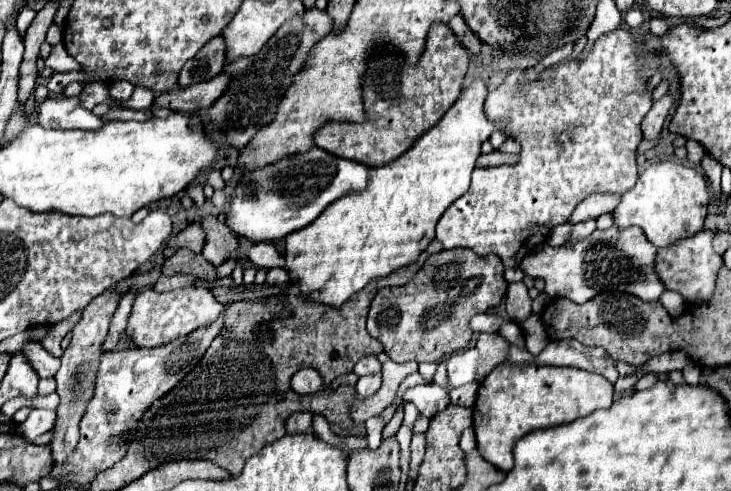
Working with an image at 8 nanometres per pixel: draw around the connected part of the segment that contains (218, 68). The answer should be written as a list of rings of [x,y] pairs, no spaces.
[[[216,36],[204,48],[200,48],[200,52],[192,60],[184,64],[178,76],[178,84],[190,86],[196,82],[212,80],[222,72],[224,64],[226,64],[226,42],[222,36]]]

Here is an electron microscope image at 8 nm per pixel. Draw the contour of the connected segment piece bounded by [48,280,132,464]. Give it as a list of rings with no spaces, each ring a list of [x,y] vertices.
[[[122,280],[120,284],[108,288],[104,294],[100,294],[96,300],[92,300],[82,314],[82,320],[72,328],[72,340],[68,344],[68,348],[62,354],[62,366],[56,372],[56,394],[60,396],[60,406],[56,408],[56,424],[52,428],[52,442],[48,444],[52,450],[52,460],[54,464],[58,460],[66,460],[76,444],[78,444],[78,424],[86,412],[88,400],[92,398],[92,392],[96,388],[96,372],[100,366],[100,356],[102,356],[102,344],[108,336],[108,324],[110,318],[122,298],[122,294],[132,286],[130,280]]]

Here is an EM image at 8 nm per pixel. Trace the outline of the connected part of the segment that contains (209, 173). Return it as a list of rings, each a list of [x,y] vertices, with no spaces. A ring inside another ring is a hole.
[[[210,168],[210,170],[206,170],[206,172],[204,172],[204,178],[206,178],[206,182],[208,182],[214,190],[224,188],[224,180],[222,180],[222,176],[220,176],[220,170]]]

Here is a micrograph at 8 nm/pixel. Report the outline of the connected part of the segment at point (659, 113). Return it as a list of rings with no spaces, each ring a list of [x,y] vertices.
[[[666,92],[660,100],[656,100],[650,108],[650,112],[644,116],[642,120],[642,132],[644,132],[644,138],[654,138],[660,134],[662,130],[662,124],[670,112],[674,104],[674,94],[672,92]]]

